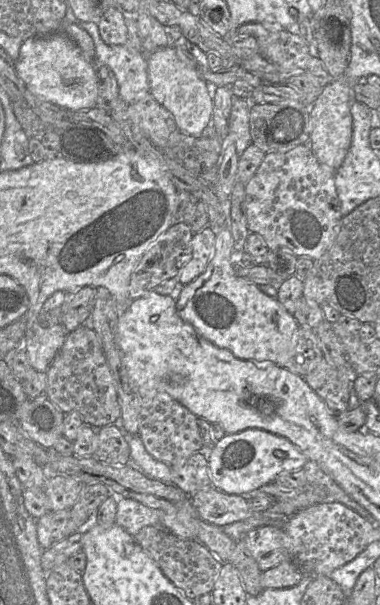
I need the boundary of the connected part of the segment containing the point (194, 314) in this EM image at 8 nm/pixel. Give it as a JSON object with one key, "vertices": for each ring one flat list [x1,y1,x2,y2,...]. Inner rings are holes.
{"vertices":[[223,228,215,238,215,250,205,271,194,281,183,286,176,308,179,316,207,341,230,351,236,358,251,361,271,361,276,364,277,356,288,346,292,334,298,328,296,319,276,298,264,294,257,285,248,283,234,273,231,254,234,250,230,229]]}

